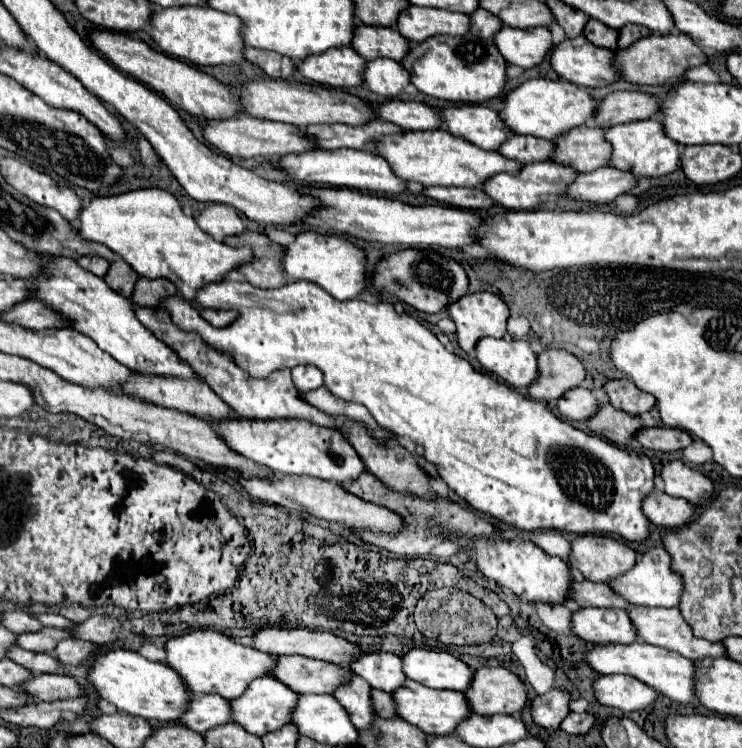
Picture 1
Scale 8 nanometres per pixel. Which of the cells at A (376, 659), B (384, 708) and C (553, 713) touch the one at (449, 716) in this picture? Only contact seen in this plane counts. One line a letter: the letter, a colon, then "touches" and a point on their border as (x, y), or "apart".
A: touches (401, 686)
B: touches (396, 705)
C: apart

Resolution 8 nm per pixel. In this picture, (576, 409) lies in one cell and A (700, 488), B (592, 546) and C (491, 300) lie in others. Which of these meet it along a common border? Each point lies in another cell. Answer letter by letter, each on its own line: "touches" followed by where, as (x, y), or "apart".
A: apart
B: apart
C: apart

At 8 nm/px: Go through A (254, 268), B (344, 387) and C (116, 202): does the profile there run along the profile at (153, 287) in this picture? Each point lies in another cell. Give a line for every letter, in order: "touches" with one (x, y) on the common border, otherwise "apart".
A: apart
B: touches (164, 296)
C: touches (162, 277)

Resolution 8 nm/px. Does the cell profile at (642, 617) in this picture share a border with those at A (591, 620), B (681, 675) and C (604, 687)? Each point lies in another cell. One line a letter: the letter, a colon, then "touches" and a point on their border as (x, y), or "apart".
A: touches (633, 625)
B: touches (667, 649)
C: apart

